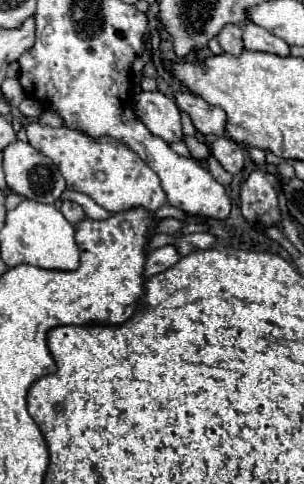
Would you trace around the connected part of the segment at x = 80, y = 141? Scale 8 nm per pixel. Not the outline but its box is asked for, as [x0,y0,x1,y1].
[25,122,167,214]

